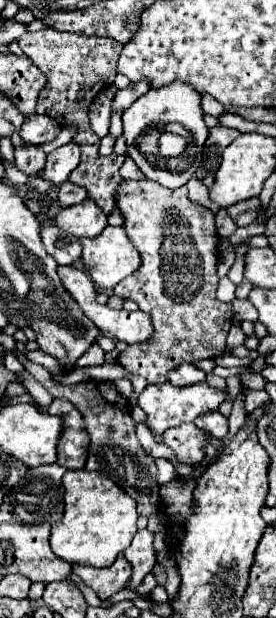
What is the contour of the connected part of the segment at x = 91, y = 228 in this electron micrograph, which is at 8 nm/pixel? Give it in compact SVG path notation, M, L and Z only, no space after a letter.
M87 198L87 202L61 208L55 224L77 238L95 238L107 226L107 216L91 198Z

